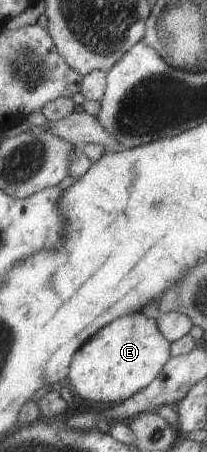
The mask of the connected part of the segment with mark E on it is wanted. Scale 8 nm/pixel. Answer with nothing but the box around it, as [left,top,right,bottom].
[67,311,173,403]

